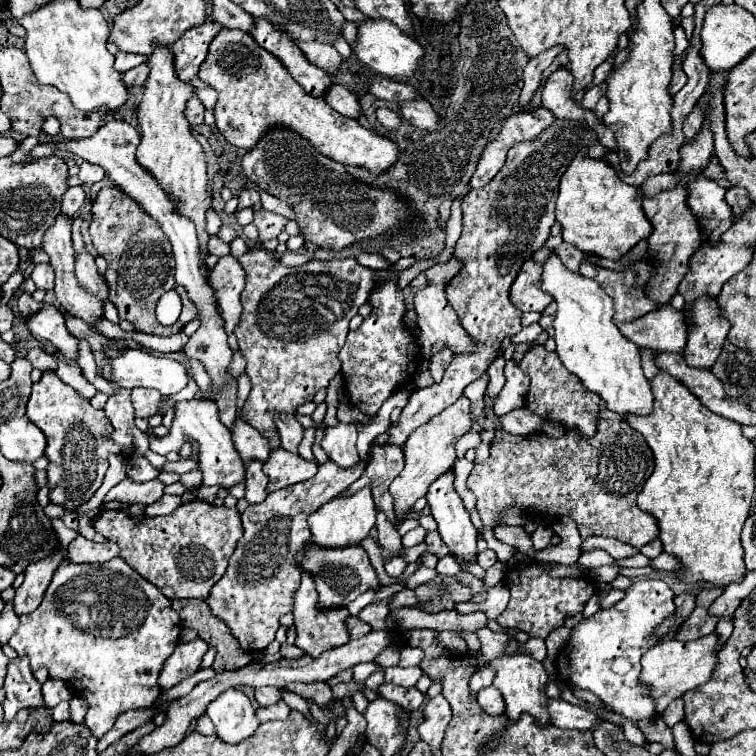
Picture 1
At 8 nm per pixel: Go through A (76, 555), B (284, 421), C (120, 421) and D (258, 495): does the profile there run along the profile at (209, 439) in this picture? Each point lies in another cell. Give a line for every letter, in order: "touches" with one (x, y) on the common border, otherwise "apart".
A: apart
B: apart
C: touches (148, 440)
D: touches (244, 472)

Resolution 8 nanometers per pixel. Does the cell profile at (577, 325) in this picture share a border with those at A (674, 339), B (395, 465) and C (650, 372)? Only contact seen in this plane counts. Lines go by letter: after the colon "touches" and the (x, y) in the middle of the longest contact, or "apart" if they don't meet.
A: touches (627, 338)
B: apart
C: touches (641, 366)

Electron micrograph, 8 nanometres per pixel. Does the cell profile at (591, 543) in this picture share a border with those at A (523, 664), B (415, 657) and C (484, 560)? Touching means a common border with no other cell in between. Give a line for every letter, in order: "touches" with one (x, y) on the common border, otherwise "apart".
A: apart
B: apart
C: apart

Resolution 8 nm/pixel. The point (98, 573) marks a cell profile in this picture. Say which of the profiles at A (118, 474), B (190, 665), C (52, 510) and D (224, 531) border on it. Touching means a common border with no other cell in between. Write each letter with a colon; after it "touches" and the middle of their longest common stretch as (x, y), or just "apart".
A: apart
B: touches (162, 667)
C: apart
D: touches (144, 578)

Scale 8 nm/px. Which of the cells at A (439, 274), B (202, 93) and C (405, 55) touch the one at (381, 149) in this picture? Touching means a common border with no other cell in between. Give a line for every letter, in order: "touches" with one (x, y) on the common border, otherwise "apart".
A: apart
B: touches (216, 95)
C: apart

